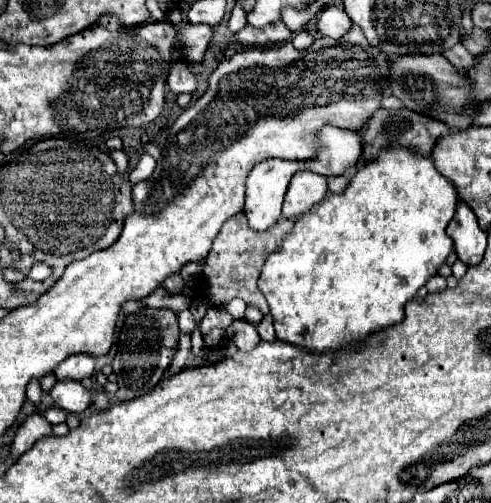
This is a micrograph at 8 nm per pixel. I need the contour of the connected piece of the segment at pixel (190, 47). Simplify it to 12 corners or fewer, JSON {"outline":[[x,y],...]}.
{"outline":[[184,24],[178,44],[188,62],[200,62],[214,36],[206,24]]}

